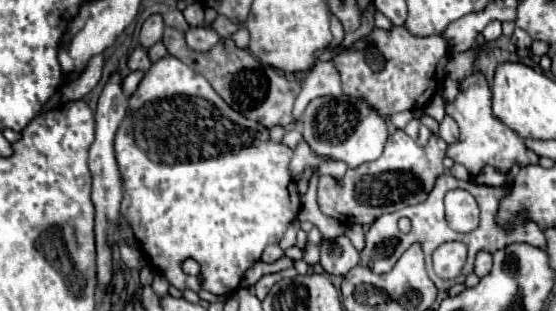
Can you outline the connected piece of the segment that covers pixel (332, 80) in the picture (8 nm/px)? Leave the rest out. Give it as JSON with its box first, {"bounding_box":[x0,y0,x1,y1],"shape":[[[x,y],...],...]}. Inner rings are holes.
{"bounding_box":[293,61,341,119],"shape":[[[331,61],[319,63],[313,71],[309,71],[305,75],[301,93],[299,93],[299,97],[295,101],[295,109],[293,109],[295,119],[299,119],[303,115],[305,107],[309,105],[309,101],[313,101],[313,99],[317,99],[321,95],[333,95],[333,97],[341,95],[339,73],[333,69]]]}

